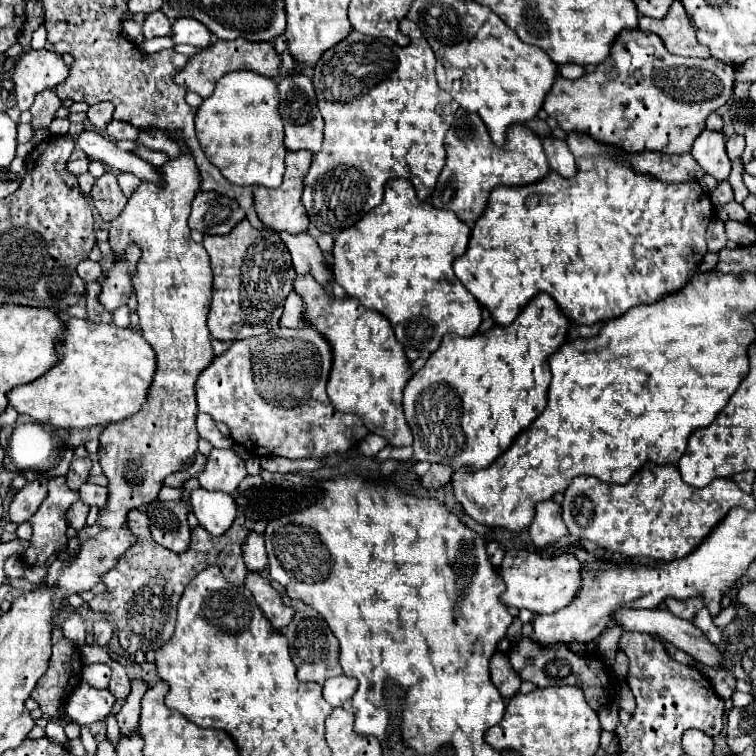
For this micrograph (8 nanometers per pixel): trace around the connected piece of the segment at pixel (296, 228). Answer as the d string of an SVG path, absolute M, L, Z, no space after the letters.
M289 151L287 153L287 171L283 177L283 183L277 189L267 187L253 187L253 203L259 219L265 227L273 231L287 231L287 233L303 233L309 225L309 217L305 213L305 207L301 205L301 191L303 191L303 177L311 165L313 153L309 151Z

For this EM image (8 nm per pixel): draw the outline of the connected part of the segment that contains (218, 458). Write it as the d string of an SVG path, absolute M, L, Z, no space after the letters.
M213 449L205 471L199 475L199 483L207 491L233 493L245 477L245 461L233 449Z

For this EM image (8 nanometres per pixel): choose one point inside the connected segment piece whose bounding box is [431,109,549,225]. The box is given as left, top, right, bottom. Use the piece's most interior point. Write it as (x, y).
(474, 165)

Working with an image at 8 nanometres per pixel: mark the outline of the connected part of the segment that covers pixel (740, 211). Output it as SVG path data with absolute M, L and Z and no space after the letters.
M727 203L723 207L717 209L717 217L723 219L723 221L729 221L729 219L735 219L735 221L747 221L749 219L749 213L745 211L745 207L741 203Z

